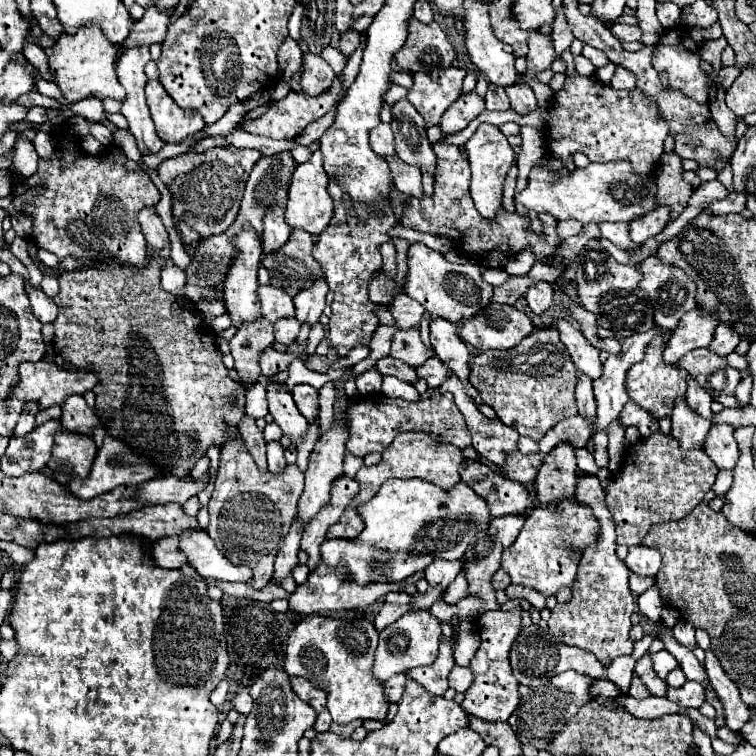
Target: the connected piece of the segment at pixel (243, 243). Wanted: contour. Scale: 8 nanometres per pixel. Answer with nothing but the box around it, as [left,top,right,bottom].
[225,225,261,325]

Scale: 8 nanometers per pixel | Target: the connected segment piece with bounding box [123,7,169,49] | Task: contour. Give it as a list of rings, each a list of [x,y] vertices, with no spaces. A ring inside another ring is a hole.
[[[149,7],[145,11],[145,17],[135,21],[127,39],[123,41],[123,47],[129,49],[129,45],[153,45],[161,43],[165,39],[165,31],[169,25],[169,13],[159,13],[157,7]]]

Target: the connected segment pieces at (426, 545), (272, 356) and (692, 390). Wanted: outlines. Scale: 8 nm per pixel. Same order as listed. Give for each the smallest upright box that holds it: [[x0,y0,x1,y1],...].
[[321,479,491,585],[261,343,301,377],[685,377,713,421]]

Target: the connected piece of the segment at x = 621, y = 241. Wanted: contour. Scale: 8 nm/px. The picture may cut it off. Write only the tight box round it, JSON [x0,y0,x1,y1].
[599,223,639,251]

